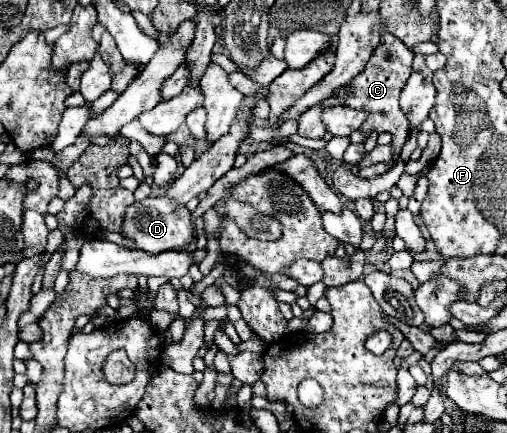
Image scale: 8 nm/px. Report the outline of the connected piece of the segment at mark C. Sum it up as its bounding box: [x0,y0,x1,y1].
[346,31,414,178]

